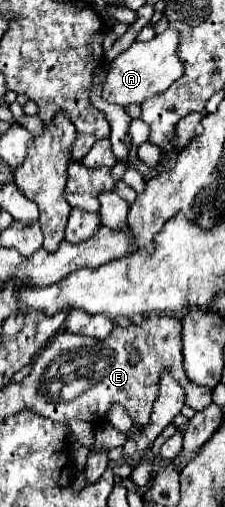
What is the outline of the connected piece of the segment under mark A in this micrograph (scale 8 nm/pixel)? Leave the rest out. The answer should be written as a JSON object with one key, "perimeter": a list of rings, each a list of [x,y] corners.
{"perimeter":[[[166,29],[162,35],[156,35],[148,43],[134,41],[108,65],[108,77],[102,85],[102,97],[108,103],[126,107],[126,105],[142,105],[146,99],[166,91],[184,73],[182,61],[178,57],[178,43],[180,37],[178,31],[174,29]]]}

